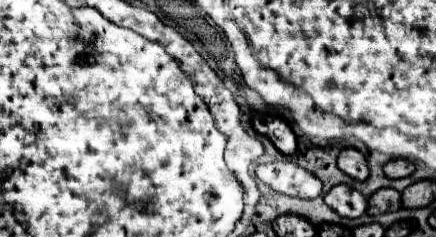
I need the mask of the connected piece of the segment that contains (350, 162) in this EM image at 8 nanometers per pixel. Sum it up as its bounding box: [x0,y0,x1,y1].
[338,149,368,181]

